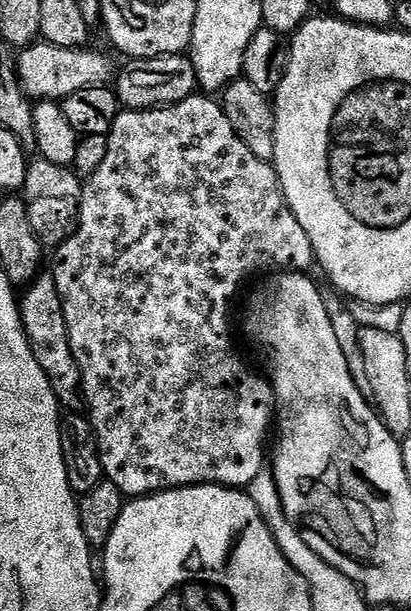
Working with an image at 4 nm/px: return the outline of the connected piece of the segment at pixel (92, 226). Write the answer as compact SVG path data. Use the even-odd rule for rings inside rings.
M193 96L173 106L161 106L158 110L121 109L112 131L107 135L106 160L102 160L98 172L87 178L80 191L80 220L76 230L55 247L56 263L50 267L62 300L70 348L82 372L82 398L86 406L88 402L86 414L92 419L104 477L126 496L158 494L161 490L177 490L179 486L247 488L254 476L265 469L264 441L267 438L269 441L270 427L274 422L272 383L263 373L260 375L248 370L243 356L232 350L232 318L228 313L232 310L236 293L243 288L247 278L263 270L308 272L316 262L310 236L306 236L306 228L298 224L298 216L294 216L284 198L275 165L258 160L258 156L242 144L234 128L230 128L230 120L226 120L223 105L212 98L215 97Z

